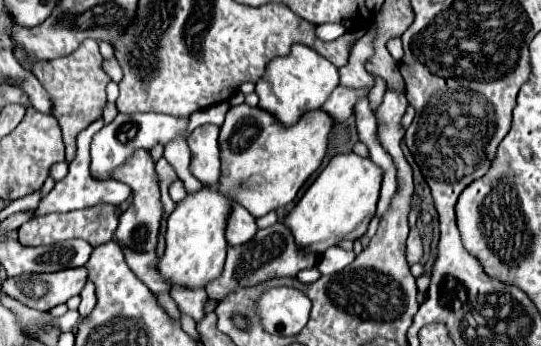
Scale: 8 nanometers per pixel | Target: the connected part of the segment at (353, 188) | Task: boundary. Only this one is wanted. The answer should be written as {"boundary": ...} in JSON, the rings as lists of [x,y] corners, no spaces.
{"boundary":[[[355,152],[333,156],[295,208],[285,216],[285,226],[291,230],[297,246],[305,252],[323,254],[341,240],[361,238],[375,216],[381,178],[383,170],[369,158],[361,158]]]}

